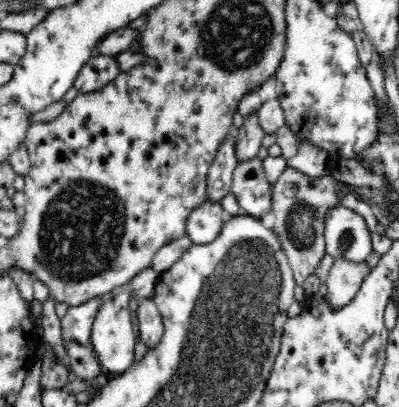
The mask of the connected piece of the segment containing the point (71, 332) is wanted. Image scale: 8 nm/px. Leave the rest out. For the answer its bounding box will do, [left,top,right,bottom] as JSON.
[61,292,116,344]

